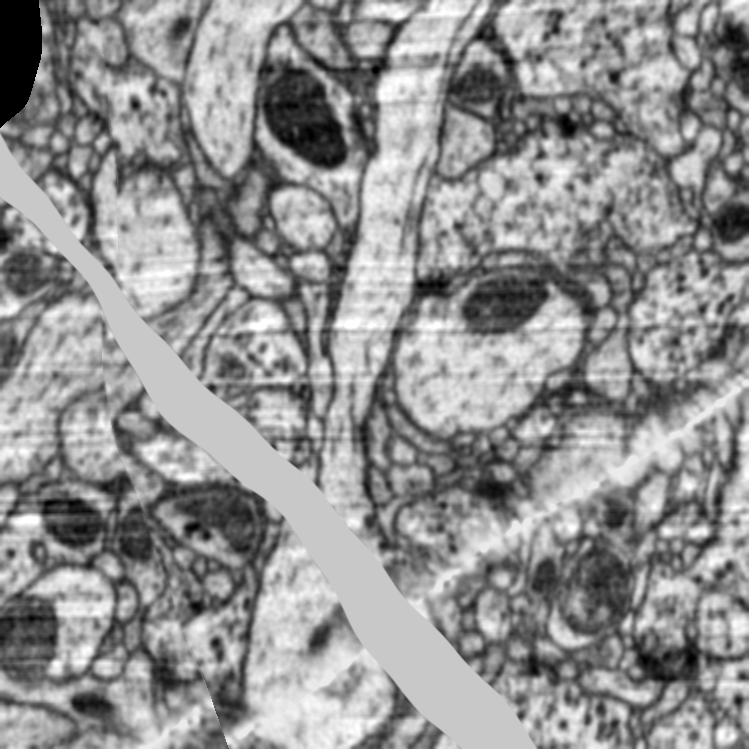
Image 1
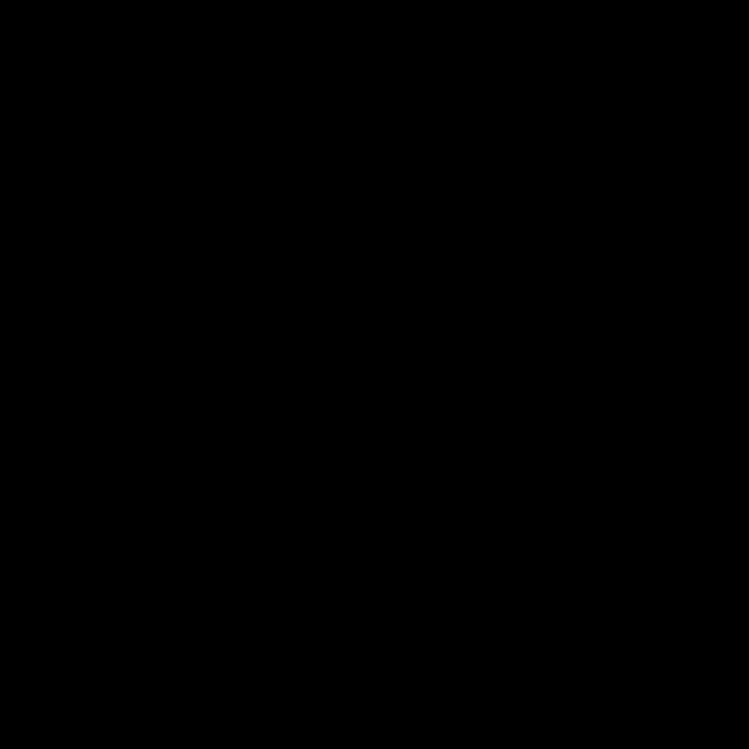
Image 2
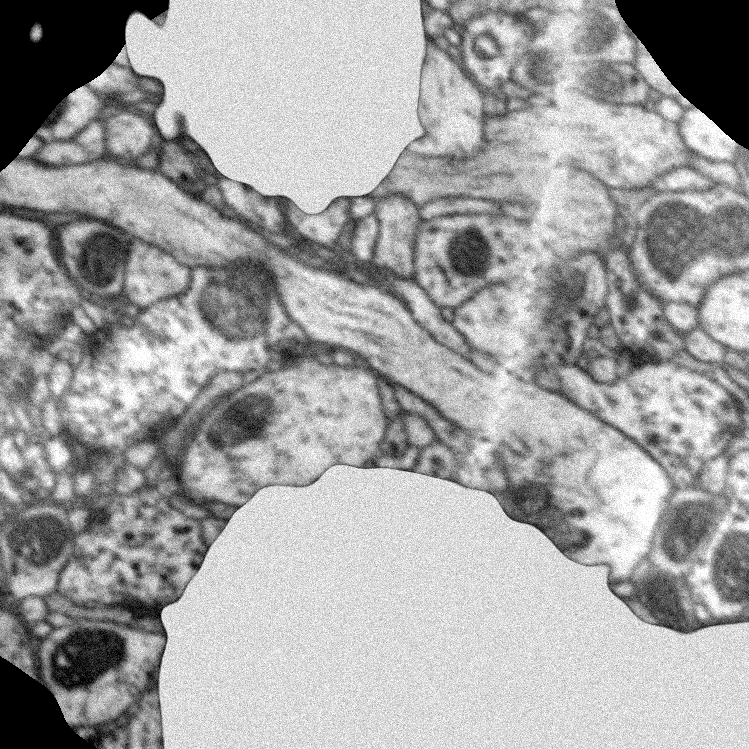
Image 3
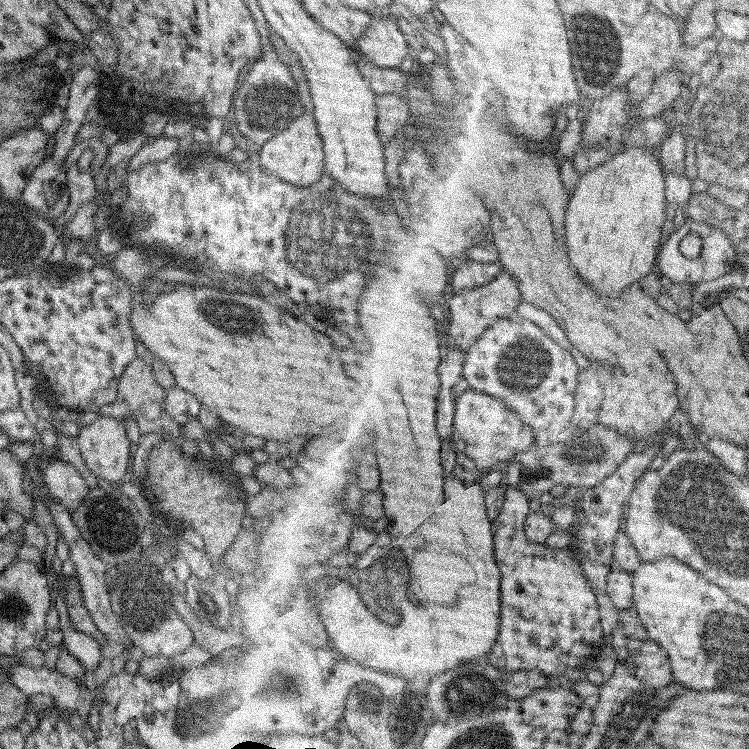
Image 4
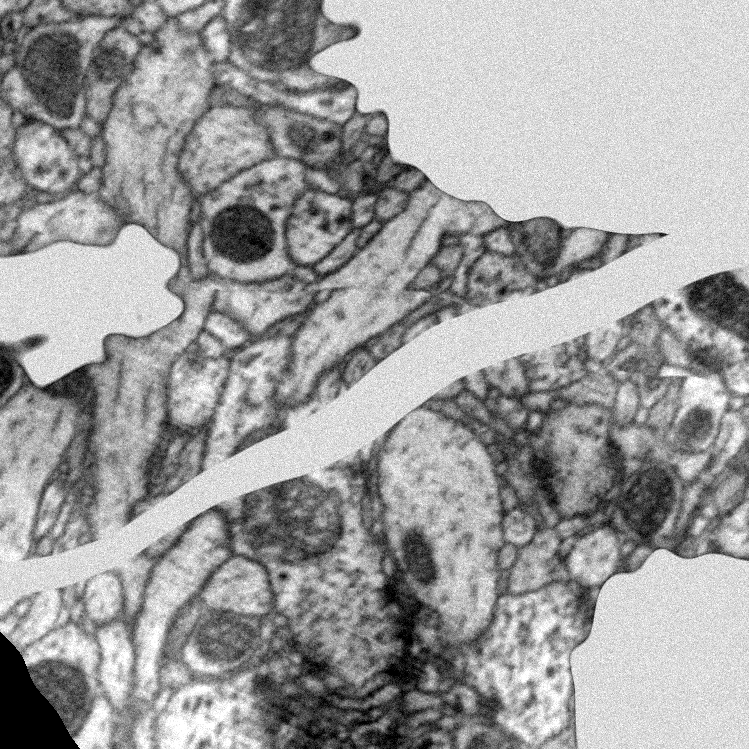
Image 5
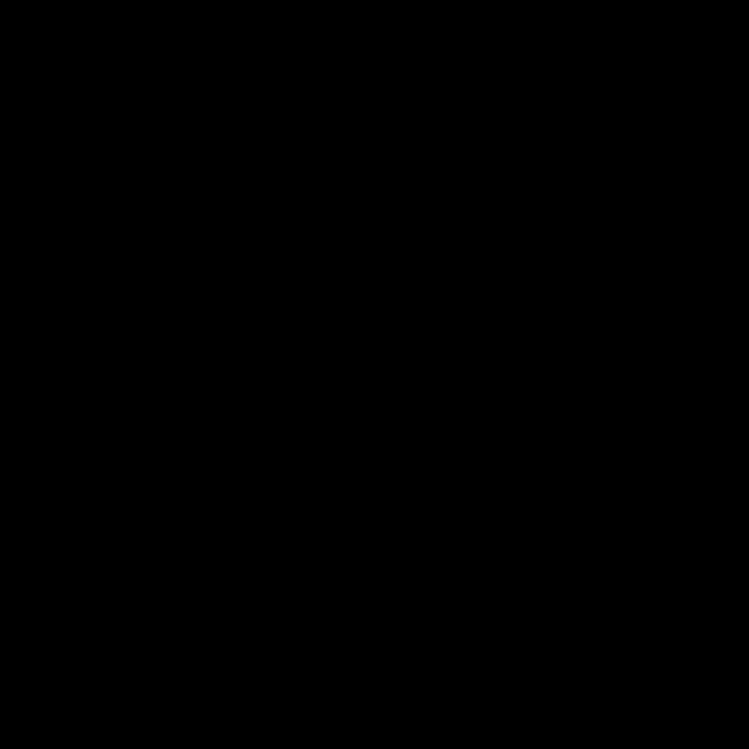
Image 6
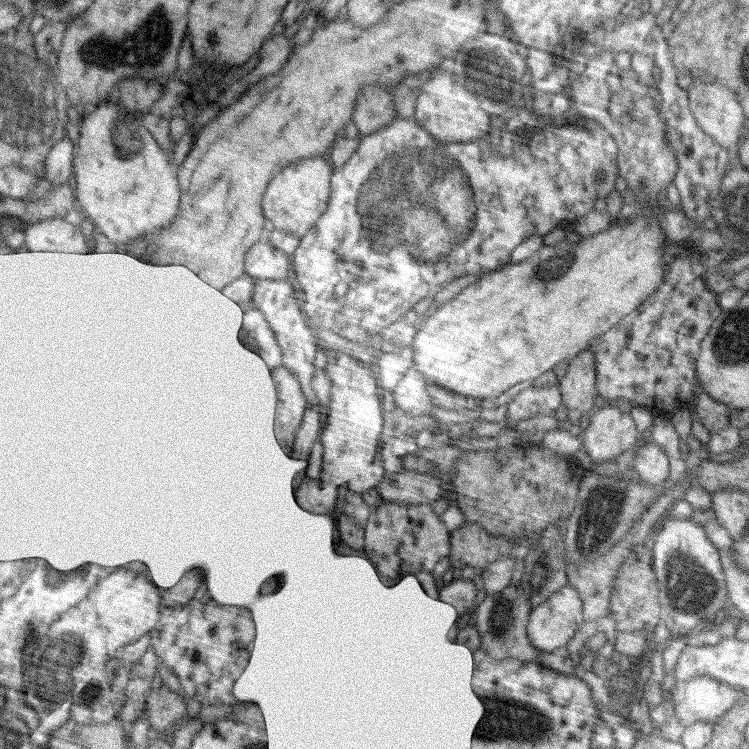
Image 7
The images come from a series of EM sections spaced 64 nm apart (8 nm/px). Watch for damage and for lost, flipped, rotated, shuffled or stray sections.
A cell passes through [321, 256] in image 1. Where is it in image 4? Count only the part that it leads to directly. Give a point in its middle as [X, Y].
[471, 276]

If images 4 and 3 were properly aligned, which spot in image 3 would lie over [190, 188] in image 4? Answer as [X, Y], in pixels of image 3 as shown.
[109, 374]

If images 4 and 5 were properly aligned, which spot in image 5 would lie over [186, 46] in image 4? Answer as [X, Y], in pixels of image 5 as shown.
[226, 735]

